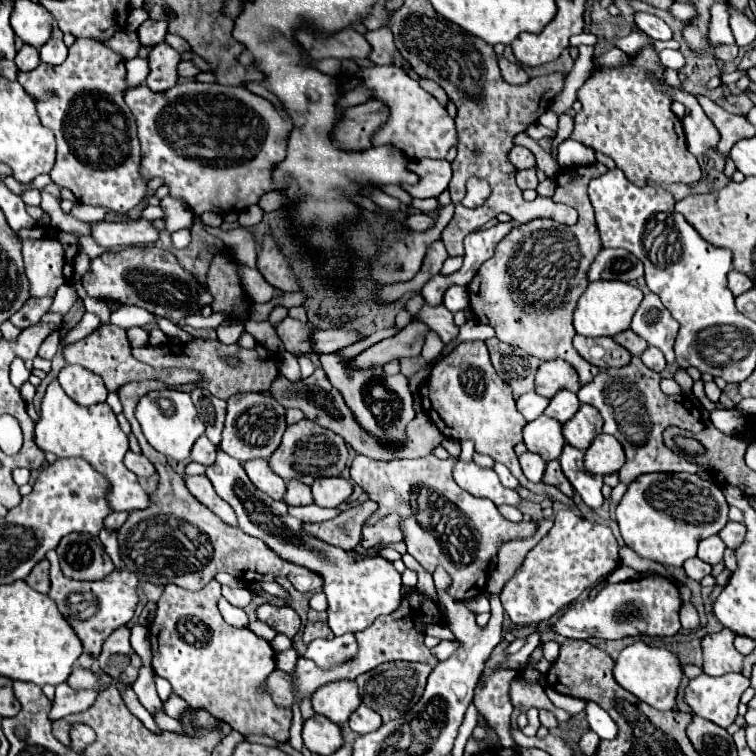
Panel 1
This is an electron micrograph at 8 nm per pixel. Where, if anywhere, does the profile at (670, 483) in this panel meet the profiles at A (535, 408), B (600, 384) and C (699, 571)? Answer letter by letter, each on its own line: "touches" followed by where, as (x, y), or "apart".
A: apart
B: touches (663, 471)
C: touches (687, 559)

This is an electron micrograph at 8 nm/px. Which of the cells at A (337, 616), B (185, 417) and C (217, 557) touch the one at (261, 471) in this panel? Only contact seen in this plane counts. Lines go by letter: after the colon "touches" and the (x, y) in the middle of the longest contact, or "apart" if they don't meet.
A: touches (257, 487)
B: apart
C: apart

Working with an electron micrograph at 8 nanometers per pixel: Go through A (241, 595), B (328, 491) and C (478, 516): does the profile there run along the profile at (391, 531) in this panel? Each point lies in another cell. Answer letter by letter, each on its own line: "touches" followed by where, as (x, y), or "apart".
A: apart
B: apart
C: touches (385, 517)

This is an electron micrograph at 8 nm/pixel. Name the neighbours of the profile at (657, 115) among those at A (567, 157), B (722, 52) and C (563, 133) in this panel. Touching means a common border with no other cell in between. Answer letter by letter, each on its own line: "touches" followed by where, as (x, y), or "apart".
A: touches (583, 144)
B: apart
C: touches (573, 127)

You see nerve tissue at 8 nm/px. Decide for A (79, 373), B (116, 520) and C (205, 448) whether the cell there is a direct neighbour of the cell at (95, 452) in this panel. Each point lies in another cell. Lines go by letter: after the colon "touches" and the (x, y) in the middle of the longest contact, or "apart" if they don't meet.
A: touches (75, 400)
B: touches (120, 511)
C: apart

